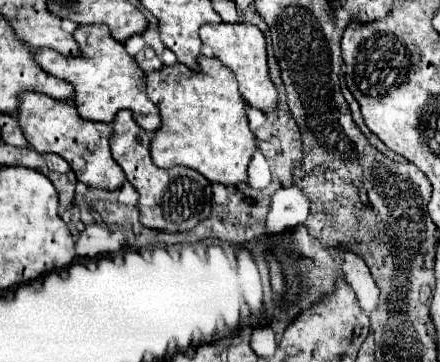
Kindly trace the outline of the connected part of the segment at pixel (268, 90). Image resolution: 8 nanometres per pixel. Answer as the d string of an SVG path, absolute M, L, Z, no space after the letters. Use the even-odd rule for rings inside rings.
M246 22L204 24L198 34L202 38L202 44L206 44L212 50L212 54L234 72L234 78L238 82L238 90L240 90L242 98L250 106L254 106L262 112L272 112L276 108L276 88L268 78L264 34L254 24L246 24Z

